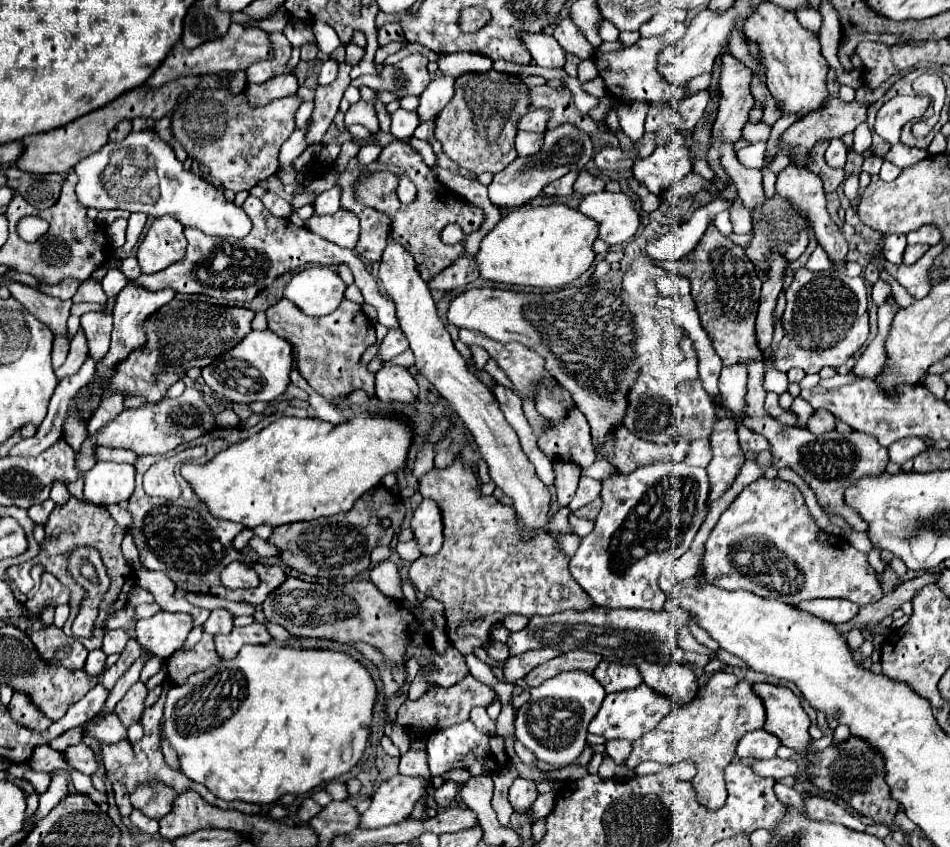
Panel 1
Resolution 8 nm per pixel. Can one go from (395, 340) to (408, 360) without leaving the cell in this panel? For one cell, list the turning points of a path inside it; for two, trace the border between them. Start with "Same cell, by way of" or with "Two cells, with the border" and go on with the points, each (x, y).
Two cells, with the border (383, 363), (390, 361), (392, 358), (395, 358), (400, 354), (403, 354), (407, 349), (409, 349)

